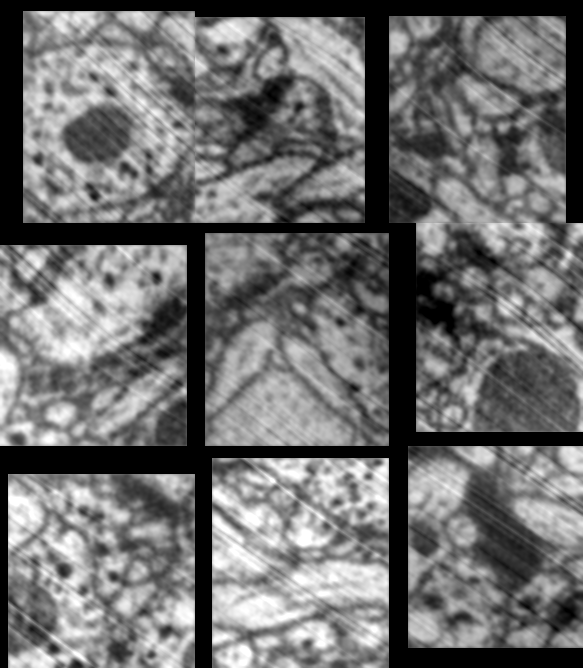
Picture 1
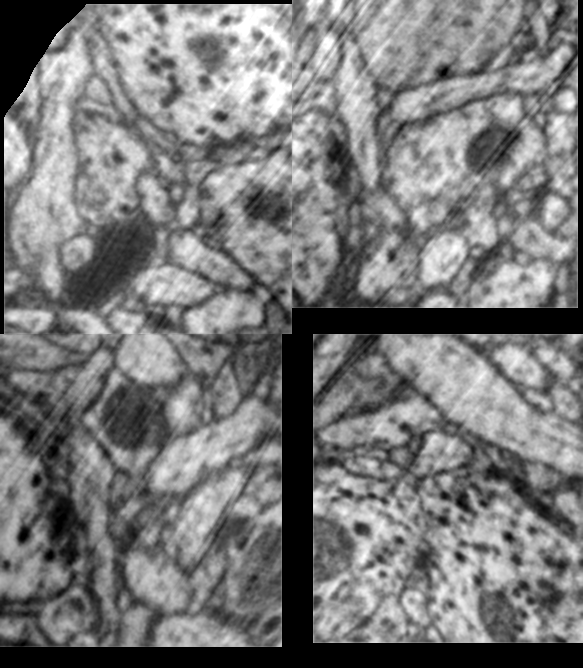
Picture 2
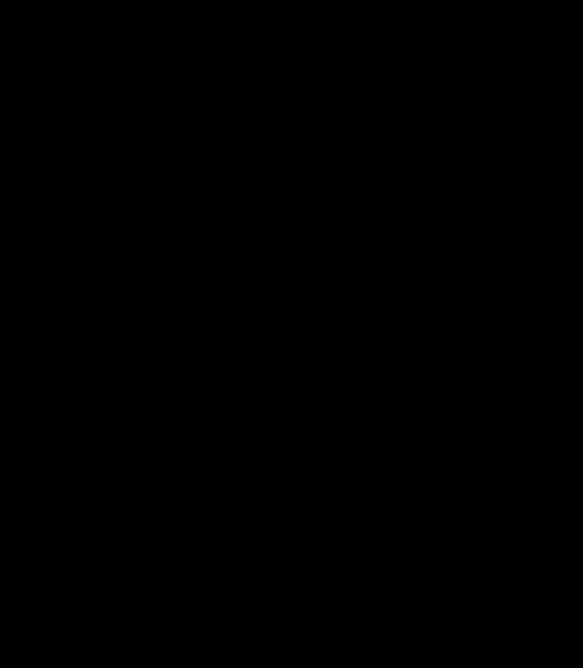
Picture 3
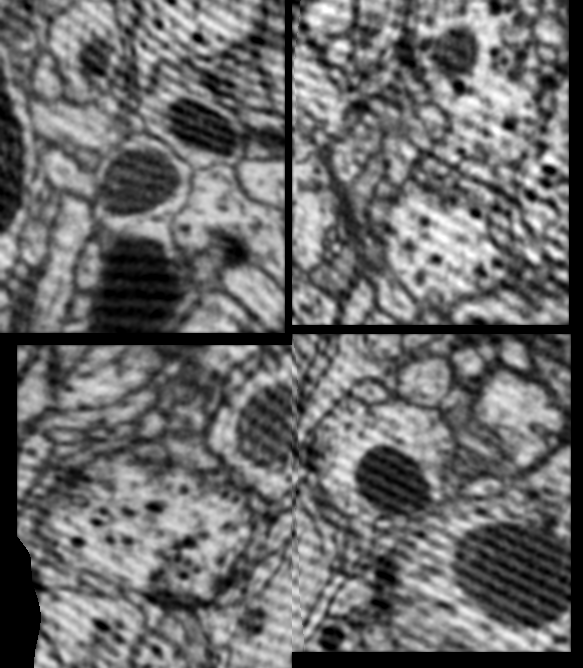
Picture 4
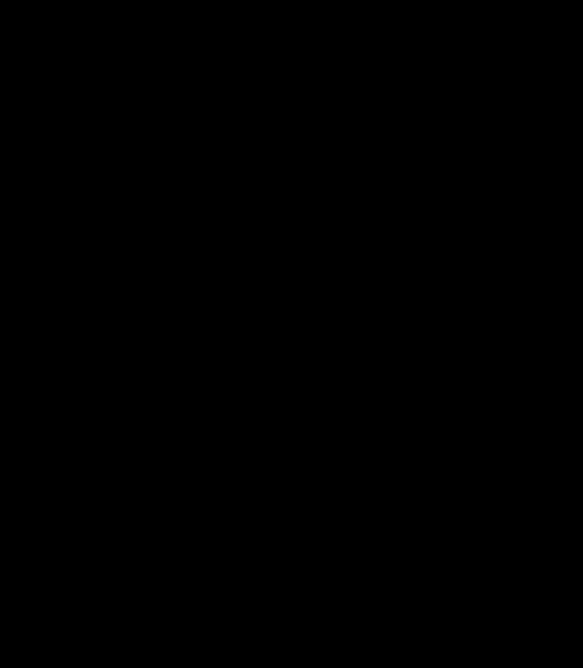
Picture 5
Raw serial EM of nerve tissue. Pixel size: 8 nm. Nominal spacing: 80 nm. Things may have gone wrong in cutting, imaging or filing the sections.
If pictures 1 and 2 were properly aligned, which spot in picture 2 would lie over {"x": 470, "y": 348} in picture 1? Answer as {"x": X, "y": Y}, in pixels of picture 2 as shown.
{"x": 545, "y": 167}

